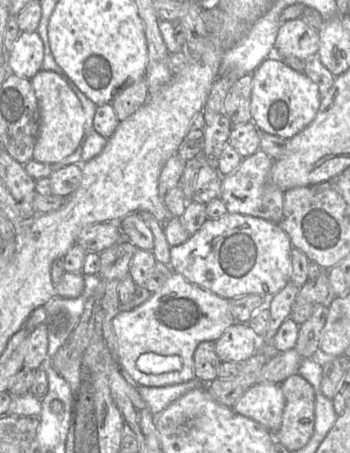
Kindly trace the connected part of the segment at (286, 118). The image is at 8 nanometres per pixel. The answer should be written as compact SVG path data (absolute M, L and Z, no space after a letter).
M270 56L252 73L251 116L259 130L290 139L315 118L322 96L318 86L304 72L298 72L285 63L283 59Z

